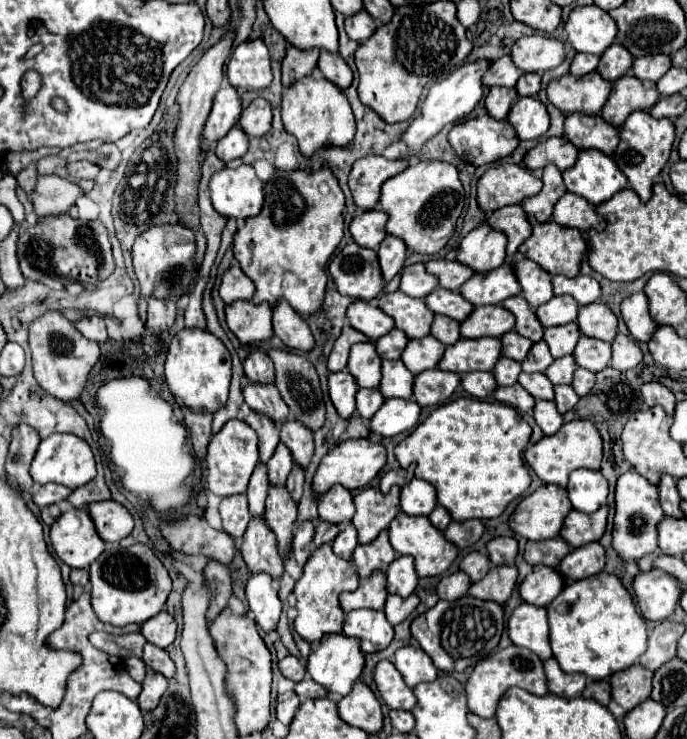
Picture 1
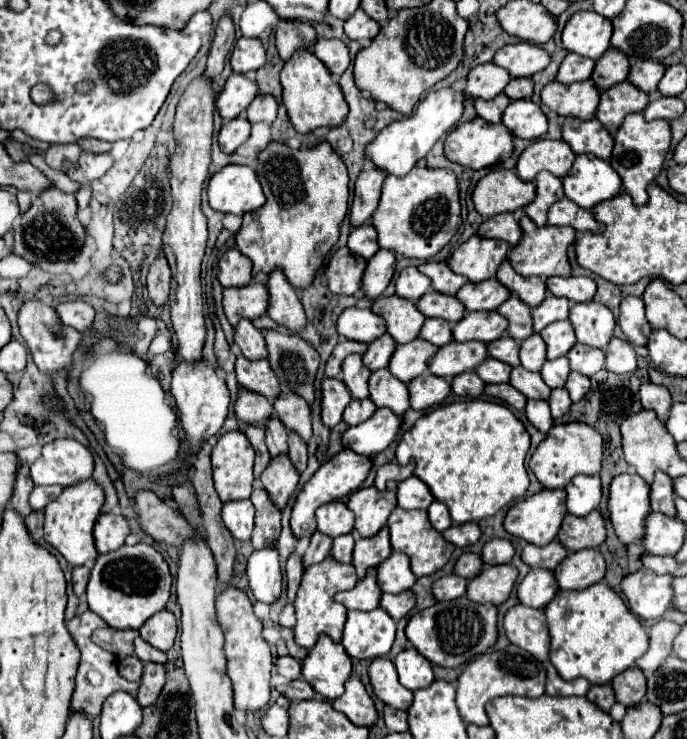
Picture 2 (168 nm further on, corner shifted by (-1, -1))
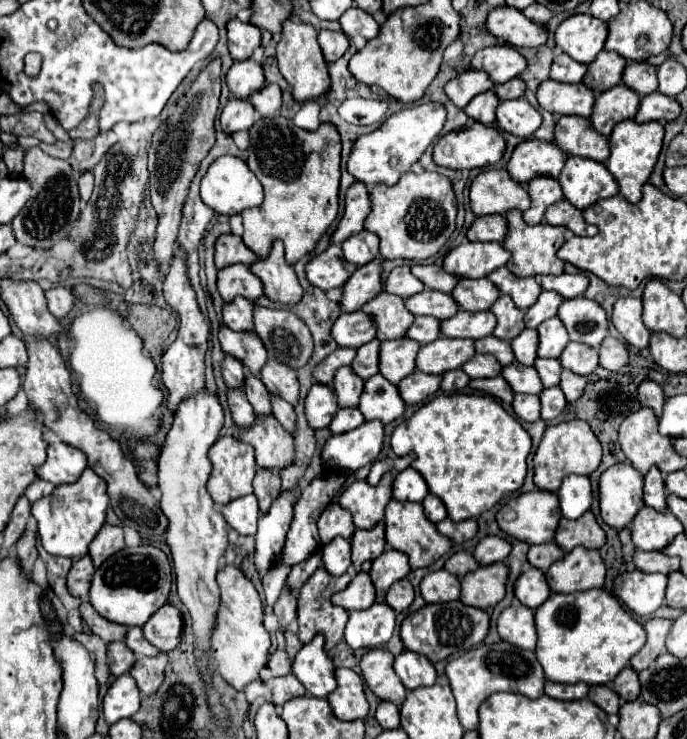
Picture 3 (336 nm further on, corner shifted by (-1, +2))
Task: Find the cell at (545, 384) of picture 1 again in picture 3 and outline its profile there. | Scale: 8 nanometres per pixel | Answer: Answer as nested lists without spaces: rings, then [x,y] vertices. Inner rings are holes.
[[[512,363],[502,369],[502,377],[510,383],[514,393],[534,393],[540,395],[544,385],[540,381],[540,375],[534,367],[524,367],[520,363]]]

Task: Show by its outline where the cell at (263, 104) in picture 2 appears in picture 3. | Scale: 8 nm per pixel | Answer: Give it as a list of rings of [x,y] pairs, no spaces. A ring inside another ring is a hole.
[[[264,85],[260,91],[256,91],[250,97],[250,103],[254,105],[254,109],[262,115],[262,117],[272,117],[280,105],[282,105],[282,95],[280,95],[280,87],[278,85]]]

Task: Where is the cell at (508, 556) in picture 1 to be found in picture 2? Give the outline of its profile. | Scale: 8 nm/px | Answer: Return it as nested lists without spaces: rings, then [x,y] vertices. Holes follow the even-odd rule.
[[[492,538],[484,544],[482,548],[482,560],[486,566],[494,566],[494,564],[508,564],[514,556],[514,546],[510,540],[502,540],[502,538]]]

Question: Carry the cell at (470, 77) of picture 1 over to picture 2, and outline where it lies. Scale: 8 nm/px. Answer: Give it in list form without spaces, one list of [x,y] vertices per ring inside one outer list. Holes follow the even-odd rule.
[[[454,88],[430,92],[418,104],[414,114],[410,114],[402,120],[396,120],[392,124],[388,124],[384,128],[384,132],[378,132],[378,136],[366,148],[366,160],[372,162],[374,168],[378,168],[386,174],[406,176],[414,168],[414,164],[432,150],[434,142],[438,142],[442,136],[446,136],[458,124],[462,110],[464,110],[462,102],[464,102],[464,94],[456,92]]]

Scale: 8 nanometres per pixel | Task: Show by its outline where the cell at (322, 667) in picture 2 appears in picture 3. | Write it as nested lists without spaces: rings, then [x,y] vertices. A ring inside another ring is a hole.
[[[316,635],[308,645],[304,645],[292,665],[292,673],[314,697],[328,697],[336,689],[334,663],[324,651],[324,637]]]

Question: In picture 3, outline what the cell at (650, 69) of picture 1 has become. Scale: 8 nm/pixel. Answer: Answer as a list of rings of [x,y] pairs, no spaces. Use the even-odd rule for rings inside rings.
[[[640,61],[640,63],[630,63],[624,69],[624,77],[622,77],[624,85],[628,85],[630,89],[634,89],[640,97],[646,97],[650,93],[654,93],[658,89],[658,81],[656,81],[656,67],[650,65],[648,61]]]

